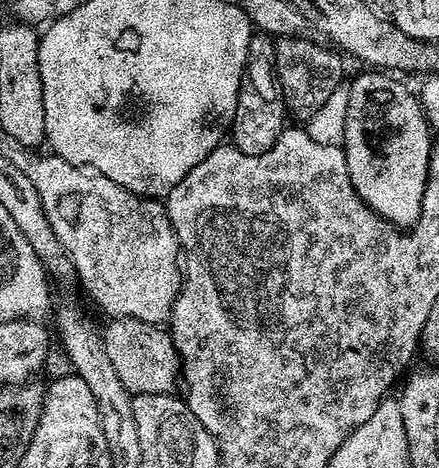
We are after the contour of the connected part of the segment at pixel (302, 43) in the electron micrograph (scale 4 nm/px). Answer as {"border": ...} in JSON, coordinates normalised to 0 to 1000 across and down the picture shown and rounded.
{"border":[[[636,79],[624,100],[624,152],[642,188],[642,209],[651,222],[654,244],[663,252],[702,254],[747,220],[747,203],[779,179],[779,130],[759,103],[702,81]]]}

